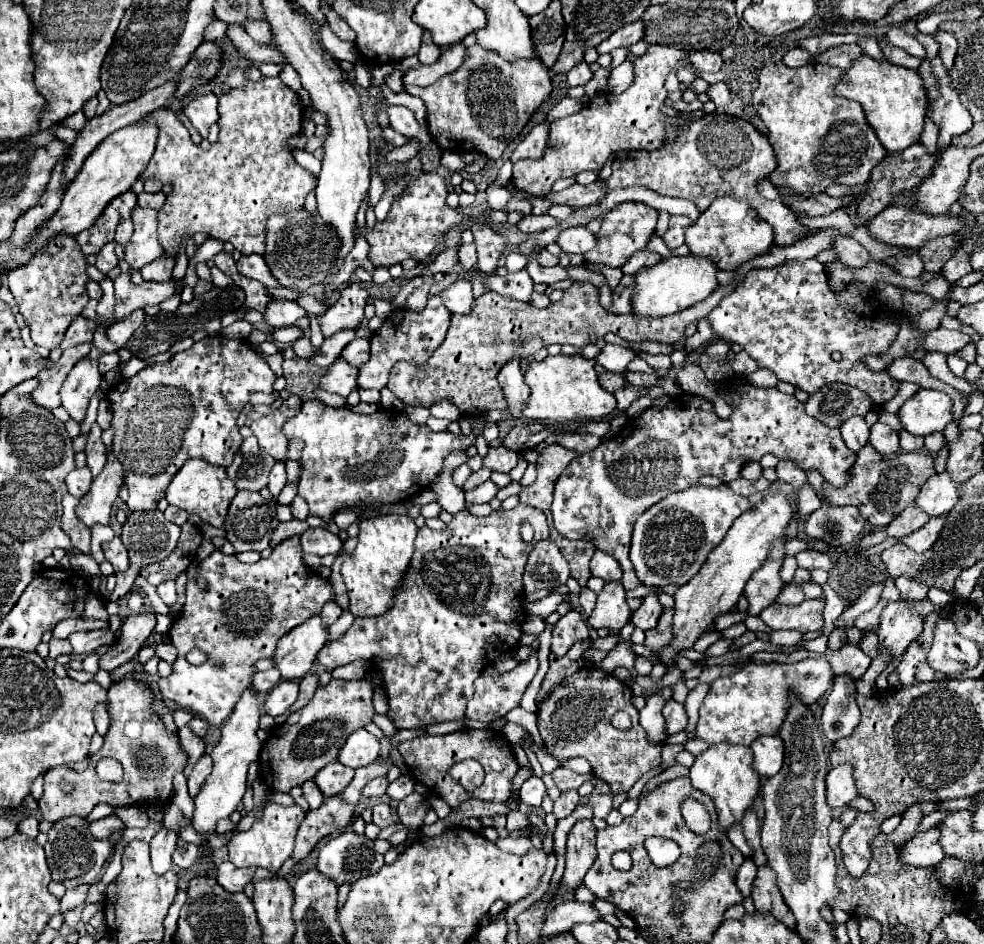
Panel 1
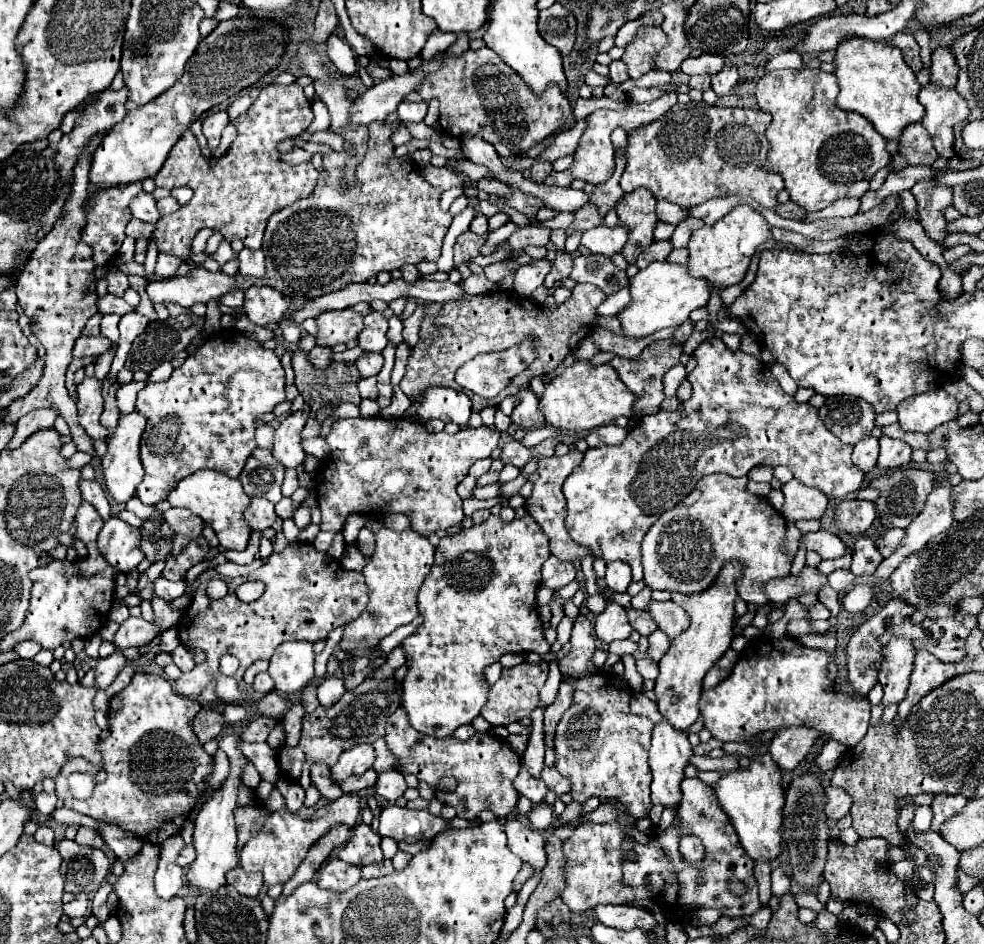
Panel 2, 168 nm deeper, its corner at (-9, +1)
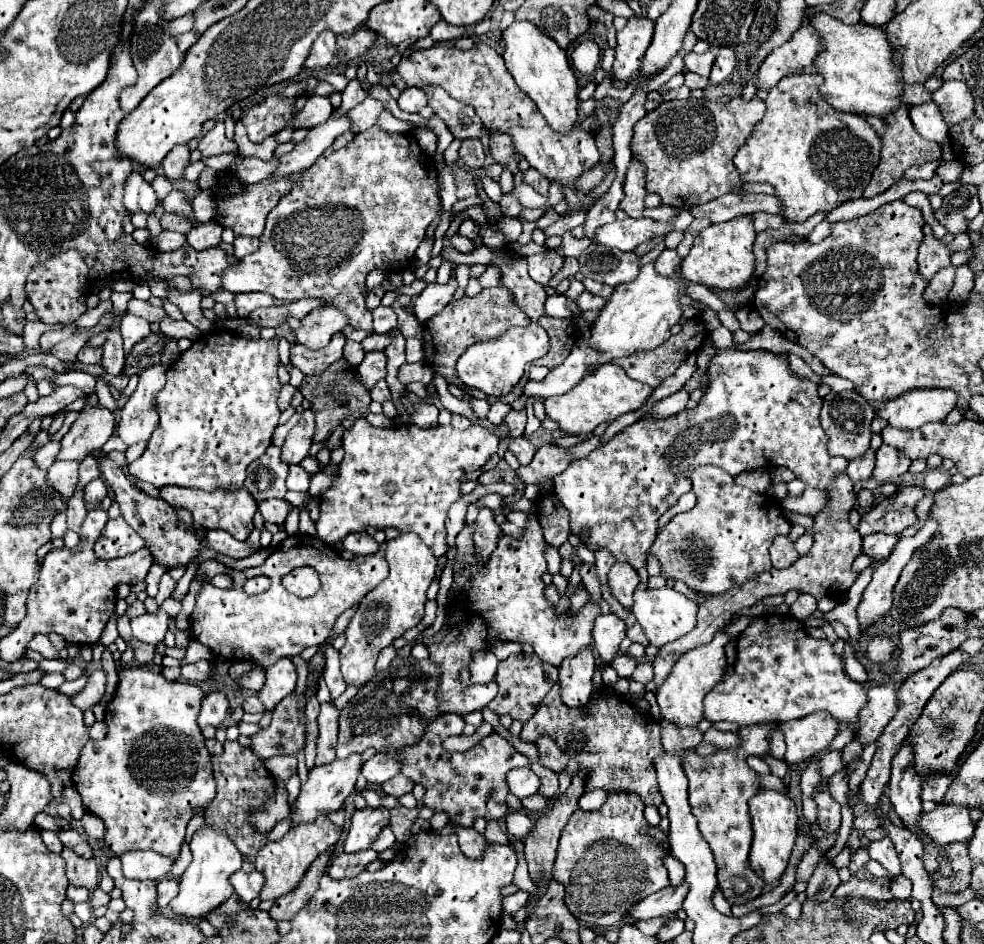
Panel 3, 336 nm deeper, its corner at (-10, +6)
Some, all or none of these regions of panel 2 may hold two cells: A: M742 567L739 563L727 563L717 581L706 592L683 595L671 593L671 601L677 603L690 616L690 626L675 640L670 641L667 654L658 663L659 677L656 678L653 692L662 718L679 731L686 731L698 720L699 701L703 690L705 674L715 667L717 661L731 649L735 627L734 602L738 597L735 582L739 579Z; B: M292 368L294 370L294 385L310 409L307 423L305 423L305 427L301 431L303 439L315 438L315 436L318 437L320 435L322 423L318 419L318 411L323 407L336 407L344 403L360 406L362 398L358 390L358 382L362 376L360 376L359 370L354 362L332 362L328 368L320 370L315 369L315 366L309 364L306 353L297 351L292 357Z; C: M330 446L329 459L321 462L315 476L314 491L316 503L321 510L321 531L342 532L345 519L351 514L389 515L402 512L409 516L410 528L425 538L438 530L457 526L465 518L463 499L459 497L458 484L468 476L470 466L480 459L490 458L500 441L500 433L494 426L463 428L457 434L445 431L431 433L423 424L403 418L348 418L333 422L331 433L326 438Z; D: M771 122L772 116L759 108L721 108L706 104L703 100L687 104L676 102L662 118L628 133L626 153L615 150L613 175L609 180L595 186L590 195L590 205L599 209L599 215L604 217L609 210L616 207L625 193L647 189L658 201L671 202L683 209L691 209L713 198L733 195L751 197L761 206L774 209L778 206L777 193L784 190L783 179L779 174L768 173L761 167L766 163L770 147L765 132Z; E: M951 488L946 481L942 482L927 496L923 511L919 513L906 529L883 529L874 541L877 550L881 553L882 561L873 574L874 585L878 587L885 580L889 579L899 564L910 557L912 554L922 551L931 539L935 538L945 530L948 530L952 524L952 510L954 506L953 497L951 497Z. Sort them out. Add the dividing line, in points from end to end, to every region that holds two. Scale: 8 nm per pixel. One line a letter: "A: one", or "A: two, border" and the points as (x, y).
A: one
B: one
C: one
D: two, border (625, 153), (626, 166), (622, 171), (619, 184), (626, 192)
E: two, border (904, 529), (903, 537), (899, 544), (887, 557), (882, 559)

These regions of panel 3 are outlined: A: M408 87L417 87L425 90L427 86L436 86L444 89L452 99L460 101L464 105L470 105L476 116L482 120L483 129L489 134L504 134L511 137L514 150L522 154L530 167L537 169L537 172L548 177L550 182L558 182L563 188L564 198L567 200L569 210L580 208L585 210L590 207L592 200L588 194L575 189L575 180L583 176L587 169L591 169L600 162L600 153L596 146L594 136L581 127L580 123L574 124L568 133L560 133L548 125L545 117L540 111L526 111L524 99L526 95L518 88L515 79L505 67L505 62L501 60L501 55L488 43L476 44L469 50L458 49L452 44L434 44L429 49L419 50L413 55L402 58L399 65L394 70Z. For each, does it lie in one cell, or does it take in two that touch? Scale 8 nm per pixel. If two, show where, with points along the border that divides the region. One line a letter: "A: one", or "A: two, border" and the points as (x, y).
A: one

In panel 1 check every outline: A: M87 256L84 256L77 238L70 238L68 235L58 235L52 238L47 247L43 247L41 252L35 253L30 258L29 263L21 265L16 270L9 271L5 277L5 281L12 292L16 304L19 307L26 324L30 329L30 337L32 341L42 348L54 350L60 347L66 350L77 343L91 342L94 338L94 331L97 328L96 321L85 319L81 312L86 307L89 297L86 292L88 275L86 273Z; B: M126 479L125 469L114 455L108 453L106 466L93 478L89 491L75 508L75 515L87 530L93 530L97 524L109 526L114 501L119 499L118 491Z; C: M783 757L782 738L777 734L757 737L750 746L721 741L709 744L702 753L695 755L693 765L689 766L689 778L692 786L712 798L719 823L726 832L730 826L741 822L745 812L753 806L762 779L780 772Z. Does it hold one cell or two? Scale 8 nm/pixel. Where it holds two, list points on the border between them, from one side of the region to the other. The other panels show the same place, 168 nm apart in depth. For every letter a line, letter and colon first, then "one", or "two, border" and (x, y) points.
A: two, border (80, 315), (77, 314), (65, 328), (59, 346)
B: one
C: two, border (749, 746), (752, 755), (750, 760), (751, 769), (761, 779)

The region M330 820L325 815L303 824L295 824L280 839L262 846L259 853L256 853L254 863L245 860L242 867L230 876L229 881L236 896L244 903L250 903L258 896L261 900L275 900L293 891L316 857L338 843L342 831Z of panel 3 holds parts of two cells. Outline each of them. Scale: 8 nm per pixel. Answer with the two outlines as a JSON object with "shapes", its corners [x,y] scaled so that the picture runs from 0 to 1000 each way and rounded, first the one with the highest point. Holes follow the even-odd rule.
{"shapes":[[[[333,864],[321,865],[321,869],[300,873],[285,889],[273,891],[263,899],[258,909],[258,916],[269,929],[269,935],[263,946],[265,953],[279,953],[298,944],[304,939],[313,917],[325,907],[329,900],[343,893],[348,880]]],[[[249,911],[246,918],[236,925],[233,930],[240,949],[244,950],[248,957],[254,957],[263,949],[266,939],[269,935],[269,929],[258,914]]]]}

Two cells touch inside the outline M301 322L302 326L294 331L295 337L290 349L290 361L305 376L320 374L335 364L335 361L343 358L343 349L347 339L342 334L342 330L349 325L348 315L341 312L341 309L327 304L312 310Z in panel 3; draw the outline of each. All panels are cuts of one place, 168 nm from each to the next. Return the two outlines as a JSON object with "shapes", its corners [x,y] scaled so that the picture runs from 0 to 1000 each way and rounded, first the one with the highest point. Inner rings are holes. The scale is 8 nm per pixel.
{"shapes":[[[[332,322],[317,328],[306,341],[298,361],[319,371],[331,368],[340,353],[347,353],[355,344],[355,337],[347,327]]],[[[348,352],[340,353],[340,356],[337,356],[335,363],[331,368],[319,371],[298,362],[295,370],[295,382],[310,398],[325,396],[337,386],[340,386],[340,382],[349,379],[352,360]]]]}

